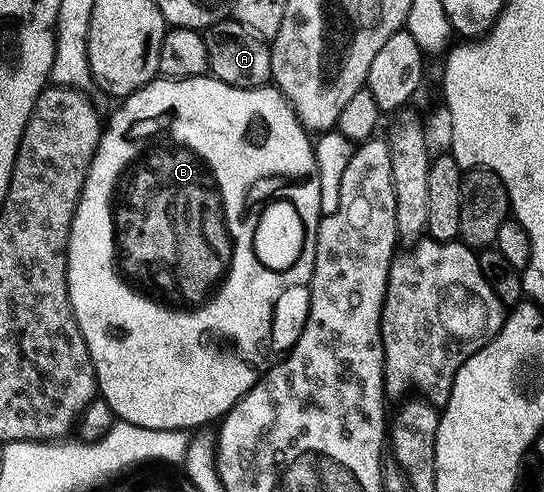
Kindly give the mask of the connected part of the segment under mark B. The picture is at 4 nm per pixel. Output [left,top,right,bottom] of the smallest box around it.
[66,74,322,431]

